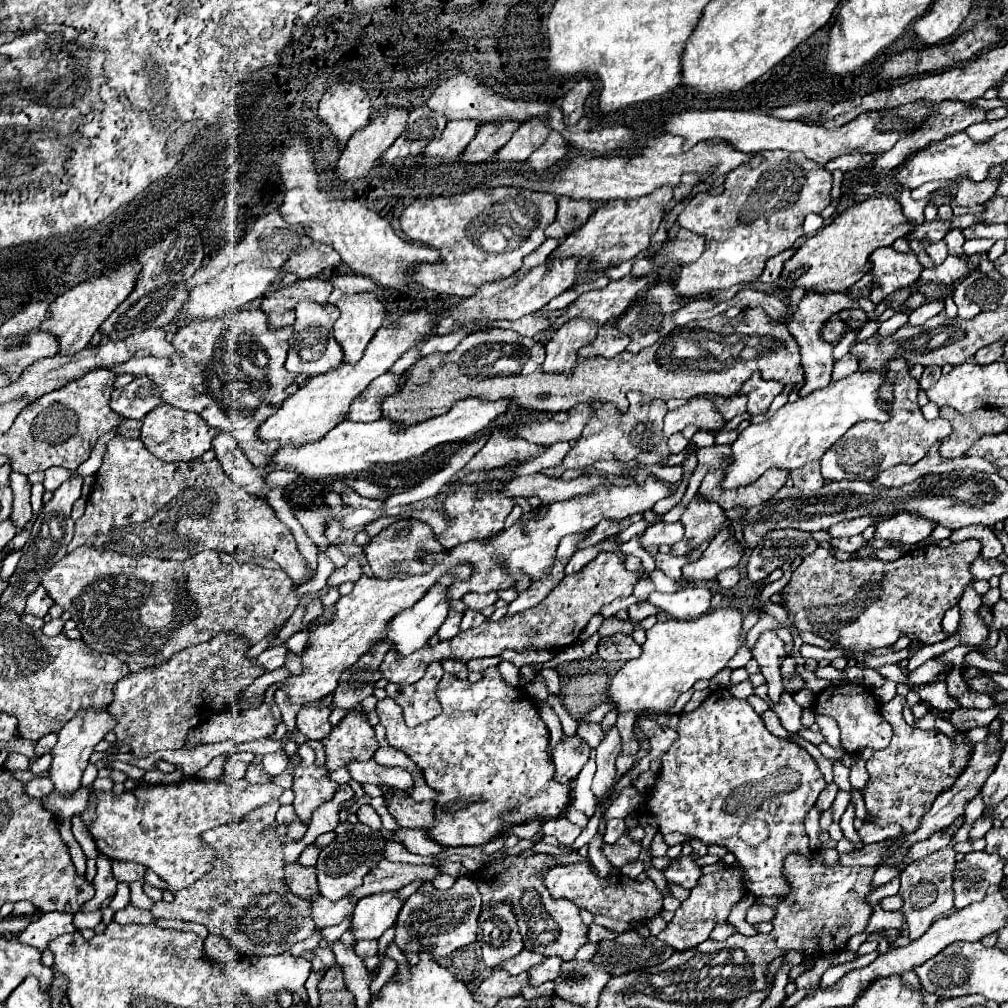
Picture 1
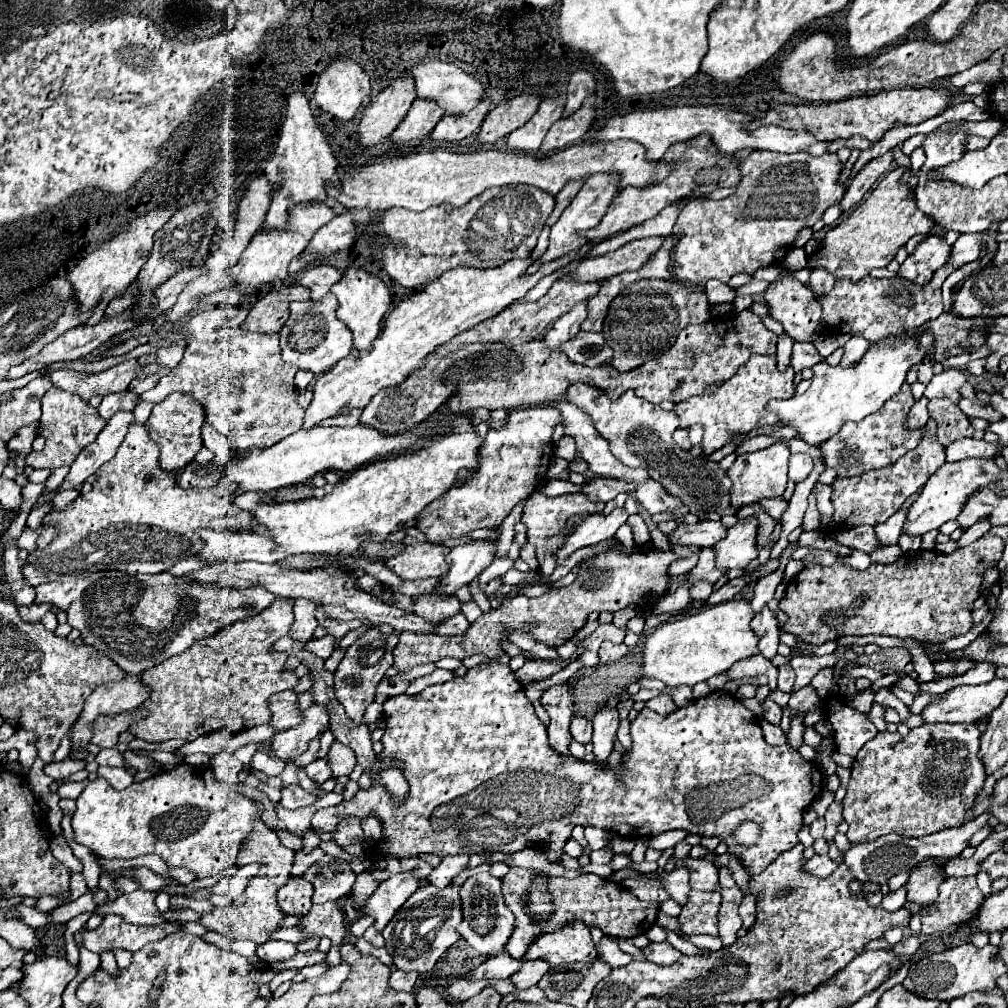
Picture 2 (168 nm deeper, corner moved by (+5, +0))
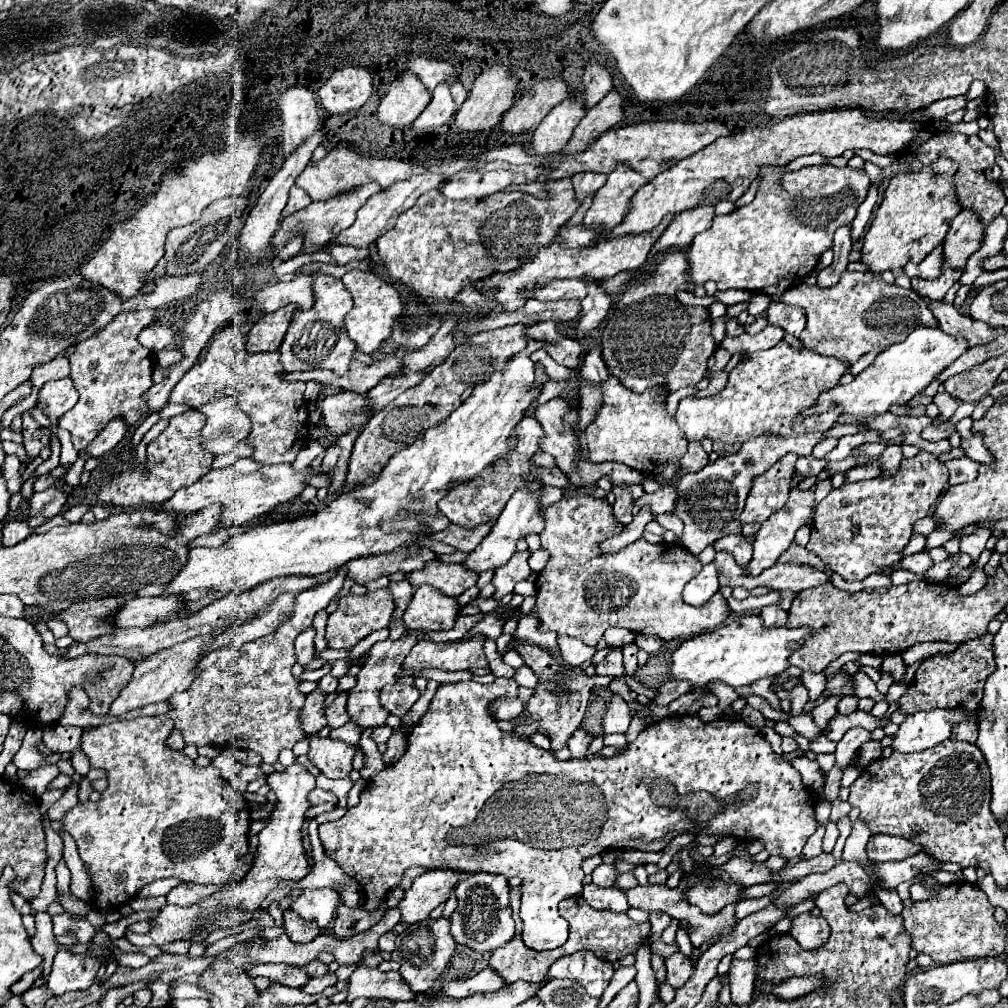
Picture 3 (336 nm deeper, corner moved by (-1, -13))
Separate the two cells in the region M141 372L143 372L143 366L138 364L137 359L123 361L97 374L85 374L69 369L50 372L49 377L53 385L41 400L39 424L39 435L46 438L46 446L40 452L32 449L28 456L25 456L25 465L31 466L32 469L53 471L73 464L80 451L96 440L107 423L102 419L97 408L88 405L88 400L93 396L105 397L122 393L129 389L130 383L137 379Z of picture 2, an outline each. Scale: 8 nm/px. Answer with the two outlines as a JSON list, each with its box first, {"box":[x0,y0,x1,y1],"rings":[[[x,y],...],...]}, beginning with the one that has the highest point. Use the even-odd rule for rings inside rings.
[{"box":[50,359,143,402],"rings":[[[137,359],[126,360],[97,374],[85,374],[76,370],[60,369],[50,372],[53,386],[71,394],[78,395],[88,402],[93,396],[122,393],[129,389],[130,383],[143,372]]]},{"box":[25,385,107,471],"rings":[[[52,385],[41,400],[39,435],[46,438],[46,446],[40,452],[32,449],[28,456],[25,456],[25,465],[31,466],[32,469],[53,471],[56,468],[73,464],[80,451],[96,440],[107,423],[98,413],[98,409],[88,404],[78,395]]]}]

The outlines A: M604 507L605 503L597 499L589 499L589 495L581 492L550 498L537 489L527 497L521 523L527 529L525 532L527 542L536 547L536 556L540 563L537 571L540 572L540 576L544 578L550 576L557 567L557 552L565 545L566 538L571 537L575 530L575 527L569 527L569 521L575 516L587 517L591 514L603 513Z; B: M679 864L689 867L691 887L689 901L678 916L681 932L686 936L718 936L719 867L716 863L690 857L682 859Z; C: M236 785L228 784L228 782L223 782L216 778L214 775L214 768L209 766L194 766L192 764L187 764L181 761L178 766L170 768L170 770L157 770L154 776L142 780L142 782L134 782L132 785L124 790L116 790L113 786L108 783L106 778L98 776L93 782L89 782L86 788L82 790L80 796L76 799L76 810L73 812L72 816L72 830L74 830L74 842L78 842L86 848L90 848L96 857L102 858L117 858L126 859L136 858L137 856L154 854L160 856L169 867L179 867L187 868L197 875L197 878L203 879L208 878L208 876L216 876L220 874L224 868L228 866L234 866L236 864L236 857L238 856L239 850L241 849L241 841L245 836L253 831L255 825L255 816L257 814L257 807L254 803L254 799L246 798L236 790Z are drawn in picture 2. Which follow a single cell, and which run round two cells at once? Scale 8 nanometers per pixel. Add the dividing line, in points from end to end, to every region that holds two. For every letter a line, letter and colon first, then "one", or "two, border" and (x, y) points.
A: one
B: two, border (719, 888), (714, 890), (691, 889)
C: one

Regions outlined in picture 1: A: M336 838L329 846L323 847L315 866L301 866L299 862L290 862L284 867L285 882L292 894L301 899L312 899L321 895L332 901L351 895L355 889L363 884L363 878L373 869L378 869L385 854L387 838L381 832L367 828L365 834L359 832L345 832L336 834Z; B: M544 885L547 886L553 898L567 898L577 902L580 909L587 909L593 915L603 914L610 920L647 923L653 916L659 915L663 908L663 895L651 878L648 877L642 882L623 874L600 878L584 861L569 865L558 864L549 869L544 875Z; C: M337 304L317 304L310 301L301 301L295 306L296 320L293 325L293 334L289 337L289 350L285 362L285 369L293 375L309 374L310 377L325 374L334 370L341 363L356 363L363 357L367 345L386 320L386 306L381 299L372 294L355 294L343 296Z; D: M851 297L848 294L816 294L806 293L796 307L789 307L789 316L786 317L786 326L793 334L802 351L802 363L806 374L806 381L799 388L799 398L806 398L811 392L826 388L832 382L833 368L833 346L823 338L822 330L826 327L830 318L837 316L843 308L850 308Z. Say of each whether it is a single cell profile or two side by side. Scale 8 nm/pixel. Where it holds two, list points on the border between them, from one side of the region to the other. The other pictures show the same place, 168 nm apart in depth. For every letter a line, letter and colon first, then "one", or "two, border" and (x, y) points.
A: two, border (315, 866), (317, 892), (319, 894)
B: one
C: two, border (335, 305), (339, 314), (332, 330), (334, 340), (341, 350), (342, 362)
D: one

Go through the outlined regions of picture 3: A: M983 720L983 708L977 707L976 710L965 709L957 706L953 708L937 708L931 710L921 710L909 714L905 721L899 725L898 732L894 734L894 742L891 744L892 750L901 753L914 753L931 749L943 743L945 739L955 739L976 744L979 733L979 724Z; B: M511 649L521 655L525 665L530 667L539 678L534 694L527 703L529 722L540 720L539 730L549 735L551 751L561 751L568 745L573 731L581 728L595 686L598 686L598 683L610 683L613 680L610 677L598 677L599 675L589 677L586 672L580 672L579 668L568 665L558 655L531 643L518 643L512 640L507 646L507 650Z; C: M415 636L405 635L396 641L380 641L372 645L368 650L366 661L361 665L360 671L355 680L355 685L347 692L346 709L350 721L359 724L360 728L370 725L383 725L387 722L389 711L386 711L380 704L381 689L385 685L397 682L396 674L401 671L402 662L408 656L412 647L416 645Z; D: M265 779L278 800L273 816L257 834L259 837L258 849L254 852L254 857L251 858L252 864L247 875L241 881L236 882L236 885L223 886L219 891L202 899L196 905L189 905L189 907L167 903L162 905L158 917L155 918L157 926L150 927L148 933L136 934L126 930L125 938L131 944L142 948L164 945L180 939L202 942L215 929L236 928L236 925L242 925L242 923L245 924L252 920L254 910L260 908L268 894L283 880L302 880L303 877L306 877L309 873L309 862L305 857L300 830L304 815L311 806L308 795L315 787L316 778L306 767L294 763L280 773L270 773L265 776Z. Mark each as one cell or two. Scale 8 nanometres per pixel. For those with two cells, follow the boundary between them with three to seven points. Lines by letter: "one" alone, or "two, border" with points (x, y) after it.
A: two, border (978, 724), (970, 719), (957, 723), (952, 728), (951, 737)
B: one
C: one
D: one

